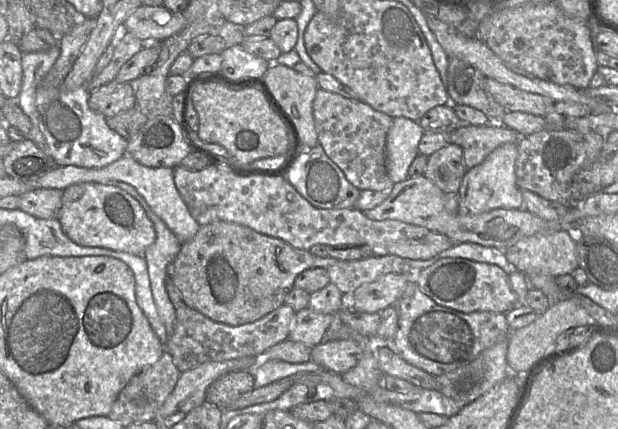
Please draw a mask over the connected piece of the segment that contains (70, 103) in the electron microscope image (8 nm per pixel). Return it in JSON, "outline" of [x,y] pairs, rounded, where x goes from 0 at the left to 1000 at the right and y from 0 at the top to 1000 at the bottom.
{"outline":[[[97,107],[81,114],[40,114],[39,184],[29,221],[29,238],[52,287],[52,303],[40,315],[91,375],[94,387],[120,385],[141,392],[165,392],[204,359],[207,326],[181,303],[167,266],[146,249],[146,207],[133,198],[107,210],[97,198],[74,198],[74,179],[97,128]]]}

